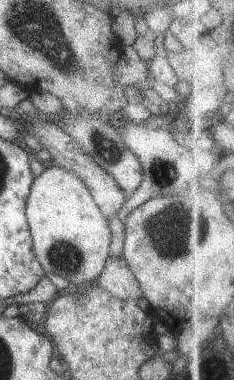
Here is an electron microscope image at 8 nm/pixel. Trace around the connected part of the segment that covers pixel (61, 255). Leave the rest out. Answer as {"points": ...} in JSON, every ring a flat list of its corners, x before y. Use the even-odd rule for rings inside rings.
{"points":[[51,164,42,174,35,176,26,201,26,218,33,242,35,257,44,273,55,274,69,281,72,289,94,284,110,258,111,234,108,220,94,202,82,177,72,170]]}

